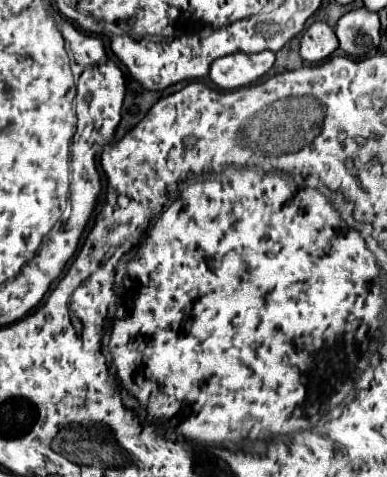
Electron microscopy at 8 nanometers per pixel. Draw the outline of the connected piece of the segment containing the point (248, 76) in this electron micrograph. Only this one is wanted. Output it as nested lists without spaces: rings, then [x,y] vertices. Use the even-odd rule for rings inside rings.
[[[262,51],[258,55],[232,53],[228,57],[220,57],[220,61],[212,65],[210,79],[214,81],[216,87],[232,90],[258,81],[270,71],[272,65],[274,65],[272,51]]]

